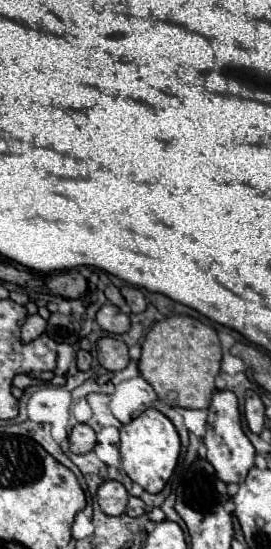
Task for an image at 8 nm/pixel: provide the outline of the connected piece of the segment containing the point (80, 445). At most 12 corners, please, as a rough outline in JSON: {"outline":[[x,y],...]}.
{"outline":[[77,423],[69,433],[71,451],[77,455],[93,451],[95,431]]}

